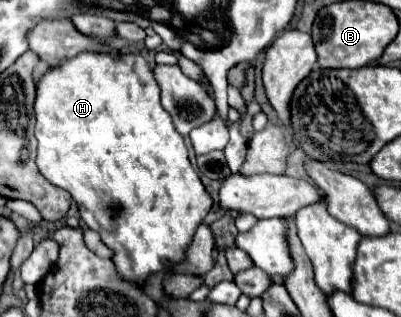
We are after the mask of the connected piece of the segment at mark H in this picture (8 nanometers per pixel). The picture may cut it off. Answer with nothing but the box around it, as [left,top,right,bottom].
[35,52,213,288]

